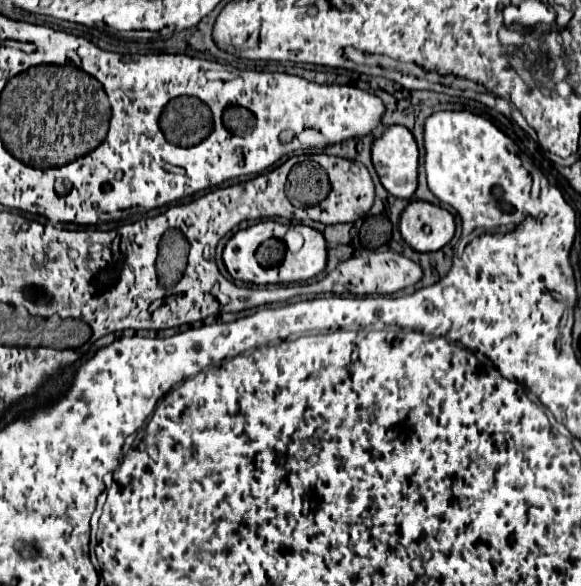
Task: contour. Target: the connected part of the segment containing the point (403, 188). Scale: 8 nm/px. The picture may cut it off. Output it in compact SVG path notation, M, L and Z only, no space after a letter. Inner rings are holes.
M384 127L372 145L372 161L384 189L390 195L398 199L410 199L414 195L418 187L418 145L406 127Z

